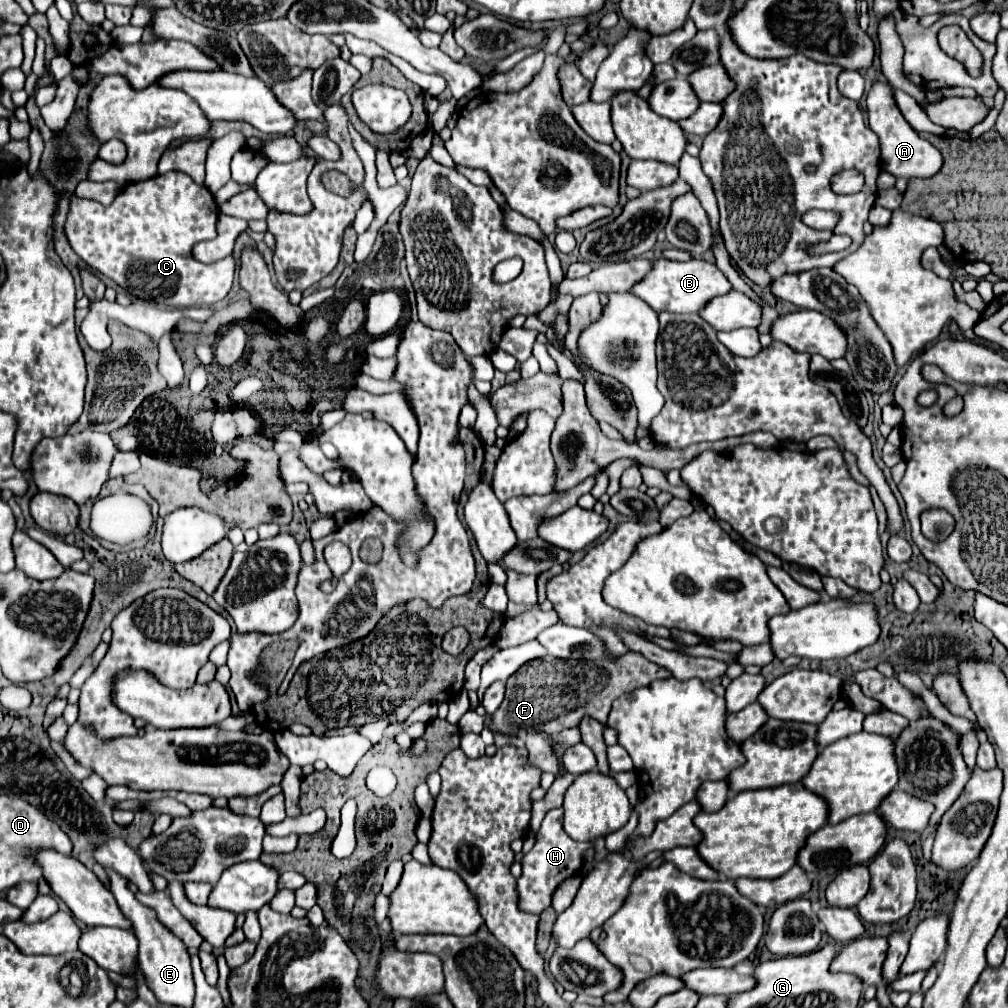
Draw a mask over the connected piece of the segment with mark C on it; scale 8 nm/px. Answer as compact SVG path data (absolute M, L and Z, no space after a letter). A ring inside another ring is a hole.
M168 171L164 175L156 175L146 181L124 185L116 195L116 199L112 201L112 205L108 207L102 207L98 205L98 201L92 199L82 199L72 195L70 211L64 223L64 233L74 253L88 267L110 277L116 285L122 285L122 289L136 295L138 299L180 307L180 309L204 307L204 305L210 307L222 301L232 289L232 281L236 275L236 259L228 255L222 261L198 267L190 251L198 241L216 237L216 221L218 221L218 205L214 203L212 193L204 185L194 183L186 173Z

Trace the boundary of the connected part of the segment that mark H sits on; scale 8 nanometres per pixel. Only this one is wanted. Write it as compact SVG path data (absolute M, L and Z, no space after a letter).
M552 809L546 813L542 827L536 833L536 843L532 847L530 853L526 853L522 857L522 875L516 881L516 891L518 891L518 905L520 911L524 913L532 913L532 915L540 915L546 907L552 905L552 893L558 889L558 885L572 877L574 873L578 873L584 865L584 855L588 849L594 847L594 843L586 841L586 843L578 843L574 839L570 839L564 829L562 829L562 809Z

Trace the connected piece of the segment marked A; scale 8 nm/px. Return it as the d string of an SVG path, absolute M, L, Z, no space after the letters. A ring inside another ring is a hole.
M874 83L872 89L870 89L870 93L868 93L868 121L870 121L870 129L880 139L882 169L888 171L888 173L892 173L894 177L902 177L906 181L934 177L942 169L944 157L942 157L942 153L936 147L930 145L930 141L922 139L908 125L908 121L902 117L900 109L894 103L892 91L894 89L888 83Z

